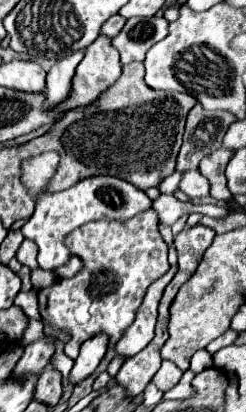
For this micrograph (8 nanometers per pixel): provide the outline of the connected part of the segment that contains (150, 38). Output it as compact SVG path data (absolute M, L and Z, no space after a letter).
M162 16L130 18L122 32L112 40L122 56L122 64L142 62L146 52L168 34L168 20Z

